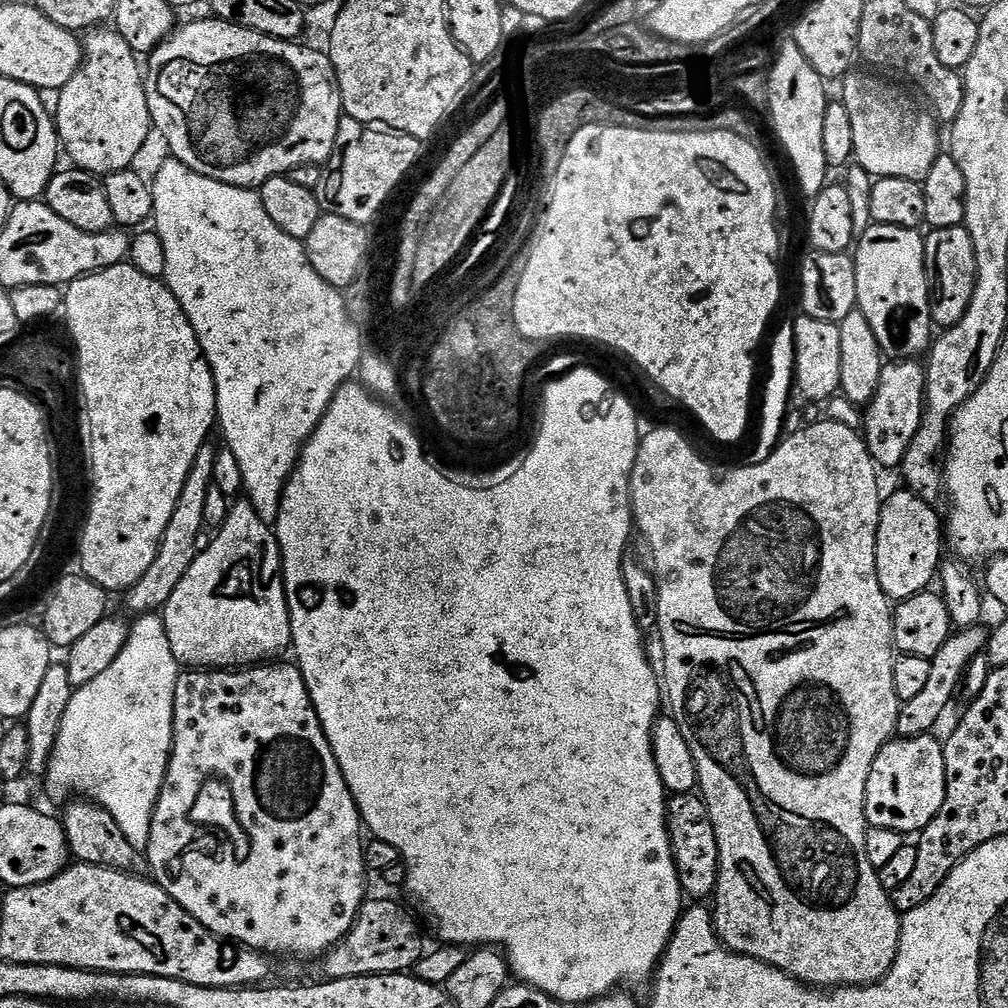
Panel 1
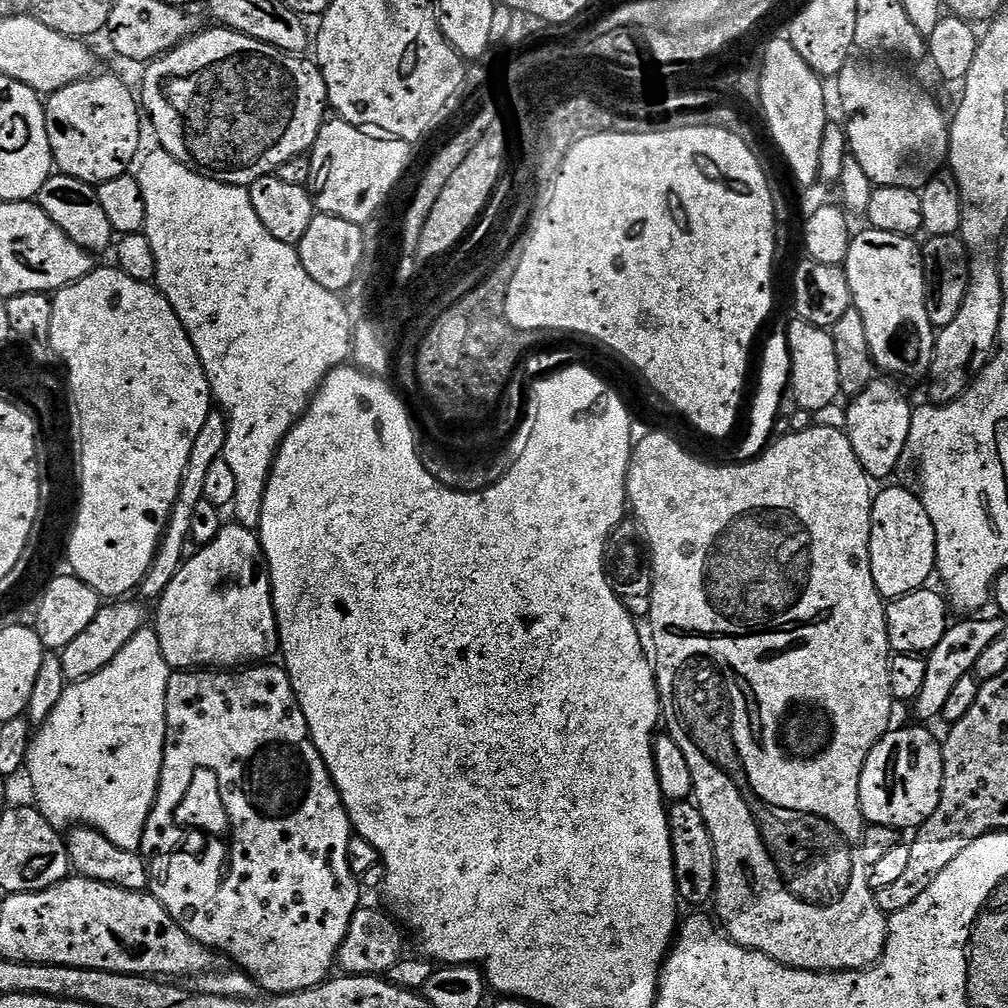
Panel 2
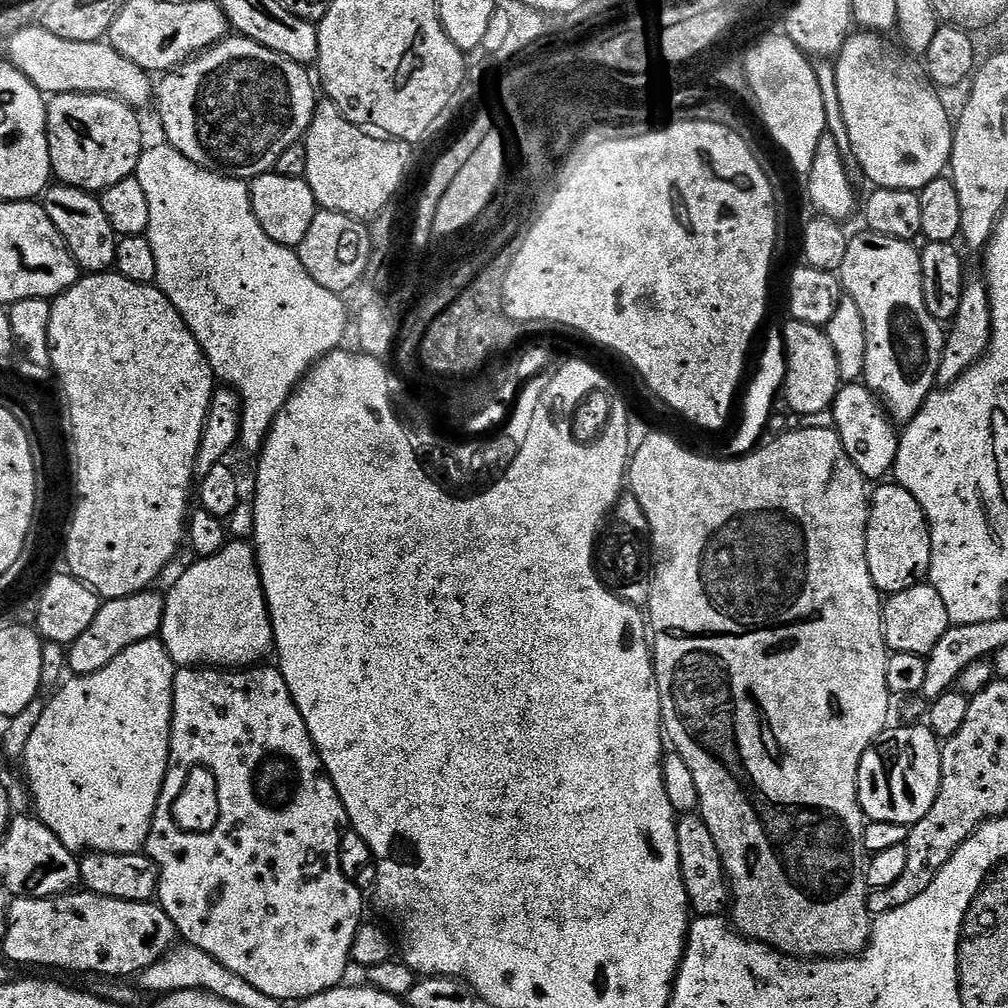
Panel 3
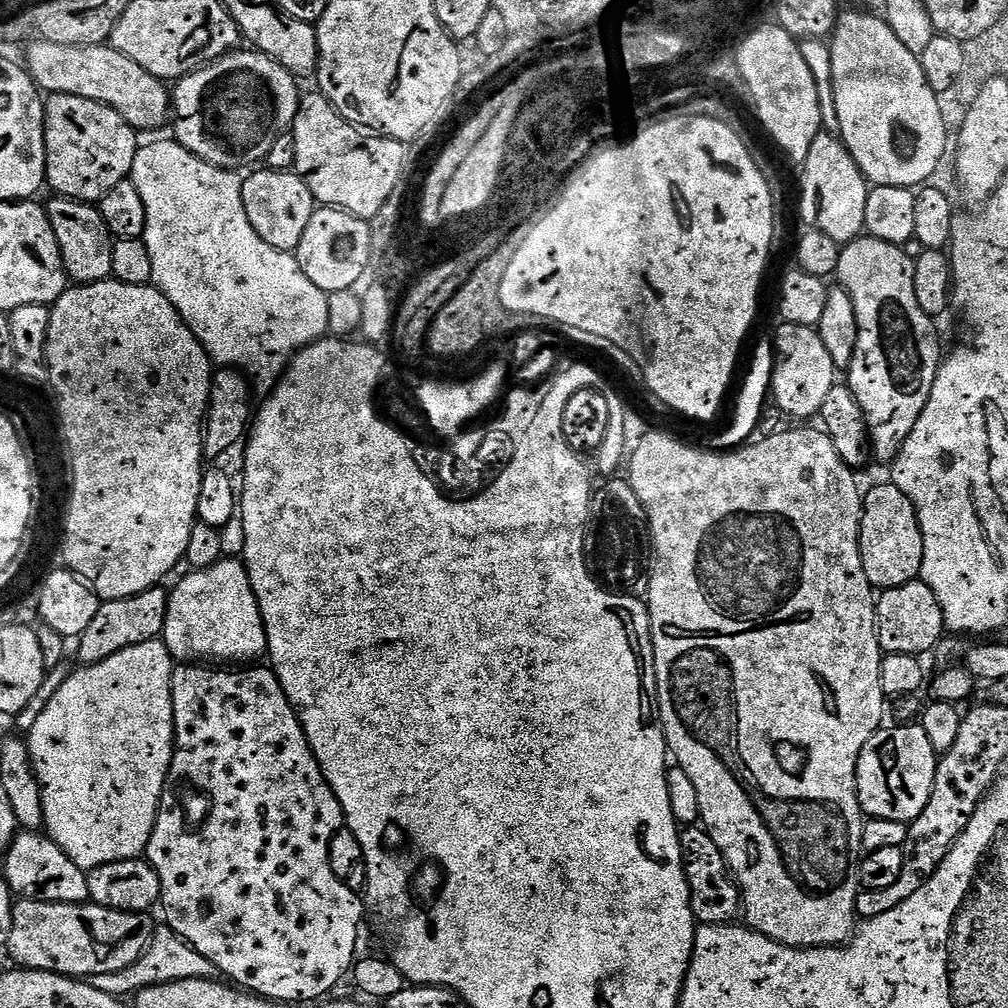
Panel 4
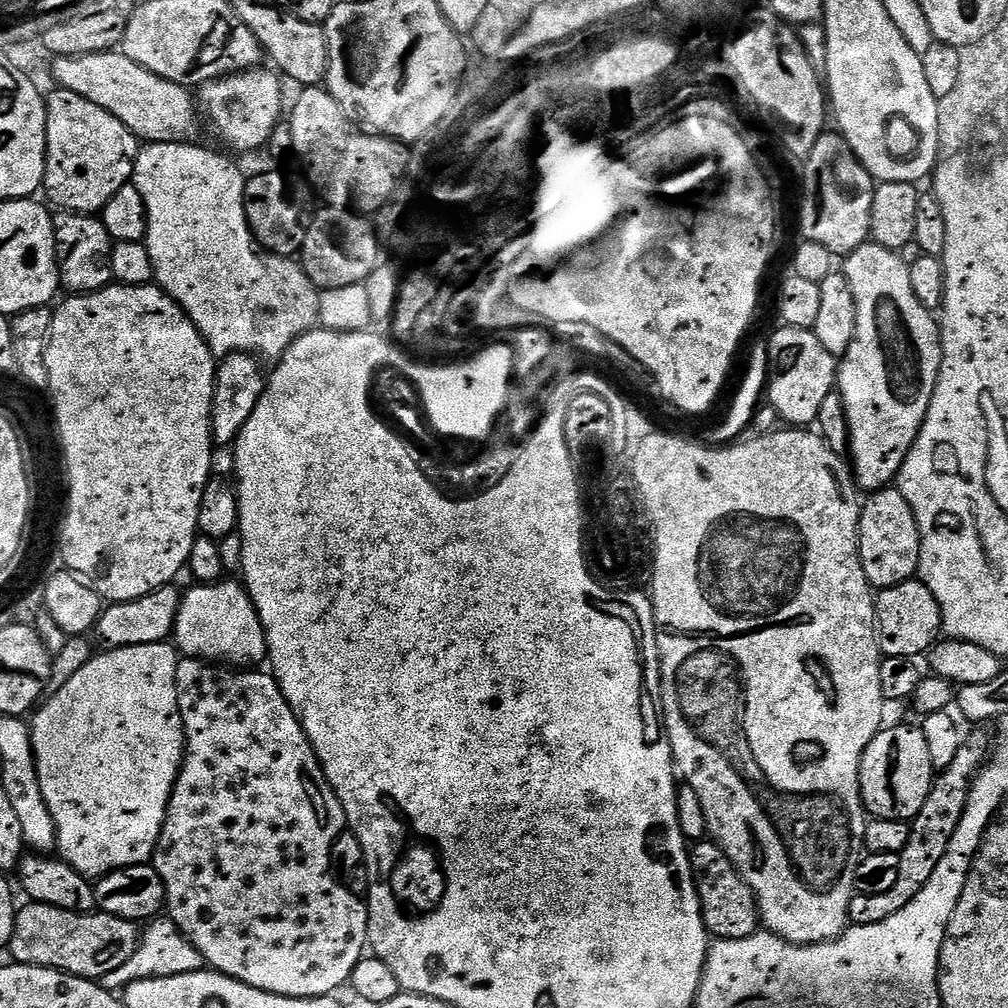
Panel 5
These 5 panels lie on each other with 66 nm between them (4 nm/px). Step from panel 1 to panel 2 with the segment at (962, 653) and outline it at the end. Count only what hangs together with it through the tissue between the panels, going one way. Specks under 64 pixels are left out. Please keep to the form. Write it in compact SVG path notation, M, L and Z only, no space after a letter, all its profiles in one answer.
M960 618L960 621L949 623L946 634L942 634L942 642L934 646L934 650L927 653L926 659L926 682L922 682L922 690L916 695L914 707L916 707L917 721L928 722L943 717L946 698L954 691L954 686L962 682L962 678L969 675L975 669L978 658L982 658L985 650L998 638L1006 635L1005 621L1000 618L996 620L976 620L980 618Z

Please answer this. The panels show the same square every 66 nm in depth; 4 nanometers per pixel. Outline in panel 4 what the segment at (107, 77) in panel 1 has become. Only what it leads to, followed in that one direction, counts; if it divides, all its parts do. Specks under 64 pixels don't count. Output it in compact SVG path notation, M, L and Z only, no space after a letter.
M49 95L44 100L44 174L47 187L52 187L56 196L65 196L71 200L100 201L106 194L110 194L110 190L114 190L114 186L118 186L118 182L131 177L138 147L136 136L138 137L137 129L128 125L126 118L122 118L118 110L102 102L77 96Z

